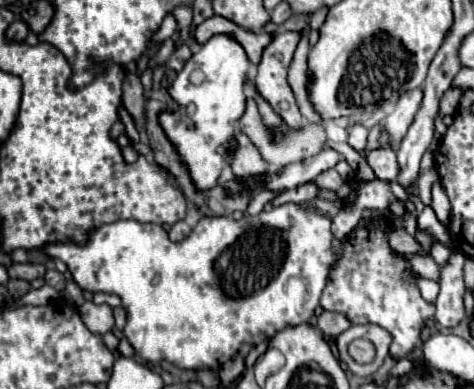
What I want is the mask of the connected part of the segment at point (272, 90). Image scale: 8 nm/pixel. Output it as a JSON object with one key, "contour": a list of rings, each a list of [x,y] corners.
{"contour":[[[279,31],[273,37],[273,41],[267,45],[267,49],[263,51],[261,63],[257,67],[257,77],[255,77],[257,91],[271,103],[273,111],[277,111],[291,129],[301,129],[303,127],[303,119],[301,119],[299,107],[297,107],[293,91],[291,91],[291,87],[287,83],[287,69],[291,65],[291,59],[293,59],[293,53],[295,53],[295,47],[297,47],[299,39],[301,39],[299,31]]]}

